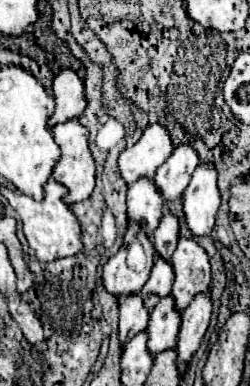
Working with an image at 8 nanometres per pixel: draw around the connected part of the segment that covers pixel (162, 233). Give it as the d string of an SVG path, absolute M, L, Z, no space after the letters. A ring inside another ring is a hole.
M164 214L160 226L154 232L152 244L156 246L156 256L170 260L178 242L178 220L172 214Z

